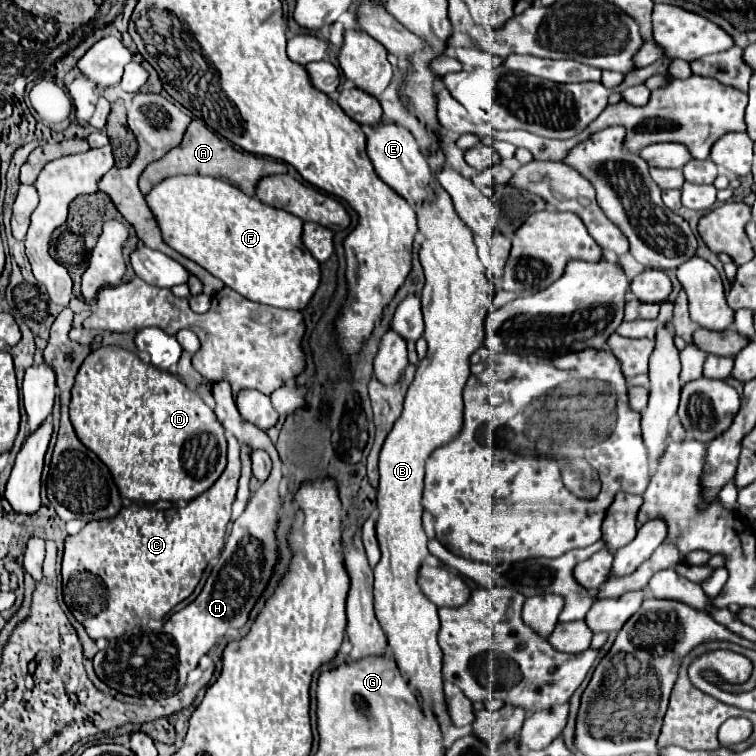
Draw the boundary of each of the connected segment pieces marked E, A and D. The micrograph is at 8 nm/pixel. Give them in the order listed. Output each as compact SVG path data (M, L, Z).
M381 122L379 126L365 128L365 134L367 134L367 154L373 162L377 176L381 176L385 184L389 184L397 194L409 200L409 204L423 202L433 194L433 188L431 188L433 172L427 164L427 158L421 154L419 144L415 142L413 134L407 128L395 122L387 122L387 124Z
M195 118L187 128L181 146L173 148L161 160L157 160L145 168L145 172L139 178L139 188L143 194L147 194L155 184L159 184L165 178L171 178L175 174L209 174L213 178L229 180L233 186L243 190L247 196L255 196L255 186L261 178L271 176L271 174L285 174L285 172L287 172L287 166L283 162L235 150L227 140L221 140L201 120Z
M101 346L85 358L75 378L69 416L77 438L107 464L123 498L150 504L157 500L189 502L211 488L225 470L227 440L215 412L175 374L155 368L123 348Z

